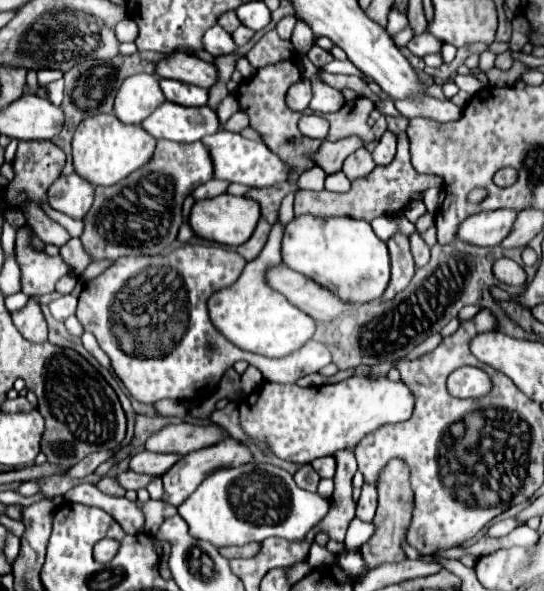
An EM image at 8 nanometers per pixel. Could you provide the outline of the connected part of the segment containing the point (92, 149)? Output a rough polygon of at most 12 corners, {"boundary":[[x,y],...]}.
{"boundary":[[113,114],[75,130],[73,168],[111,186],[153,156],[157,140]]}

